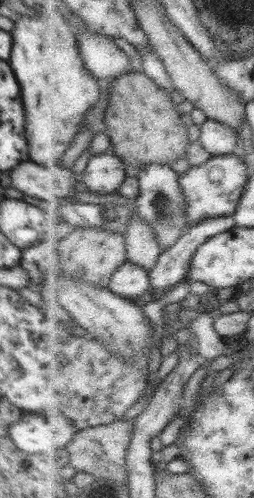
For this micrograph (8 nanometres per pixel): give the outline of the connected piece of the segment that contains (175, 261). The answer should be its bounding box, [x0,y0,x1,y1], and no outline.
[151,215,236,292]

